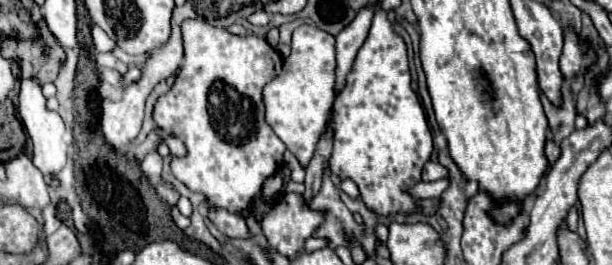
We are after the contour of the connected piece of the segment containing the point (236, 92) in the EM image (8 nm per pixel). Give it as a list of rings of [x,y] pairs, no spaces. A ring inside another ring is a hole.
[[[198,20],[182,22],[182,42],[184,42],[184,62],[182,68],[166,92],[154,104],[154,122],[180,138],[186,146],[186,156],[172,156],[170,170],[192,192],[204,194],[212,206],[228,210],[232,214],[242,212],[260,194],[266,178],[270,178],[278,168],[282,168],[286,146],[274,134],[264,118],[262,88],[282,72],[282,56],[258,36],[234,36],[224,28],[210,26]]]

